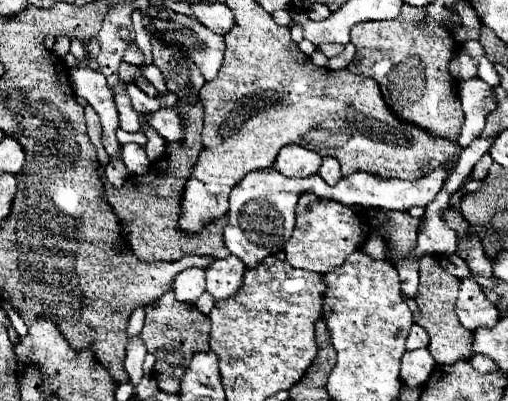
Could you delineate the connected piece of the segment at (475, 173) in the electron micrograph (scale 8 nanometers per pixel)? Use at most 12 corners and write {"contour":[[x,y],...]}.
{"contour":[[490,154],[482,156],[472,170],[472,180],[484,180],[492,164]]}

